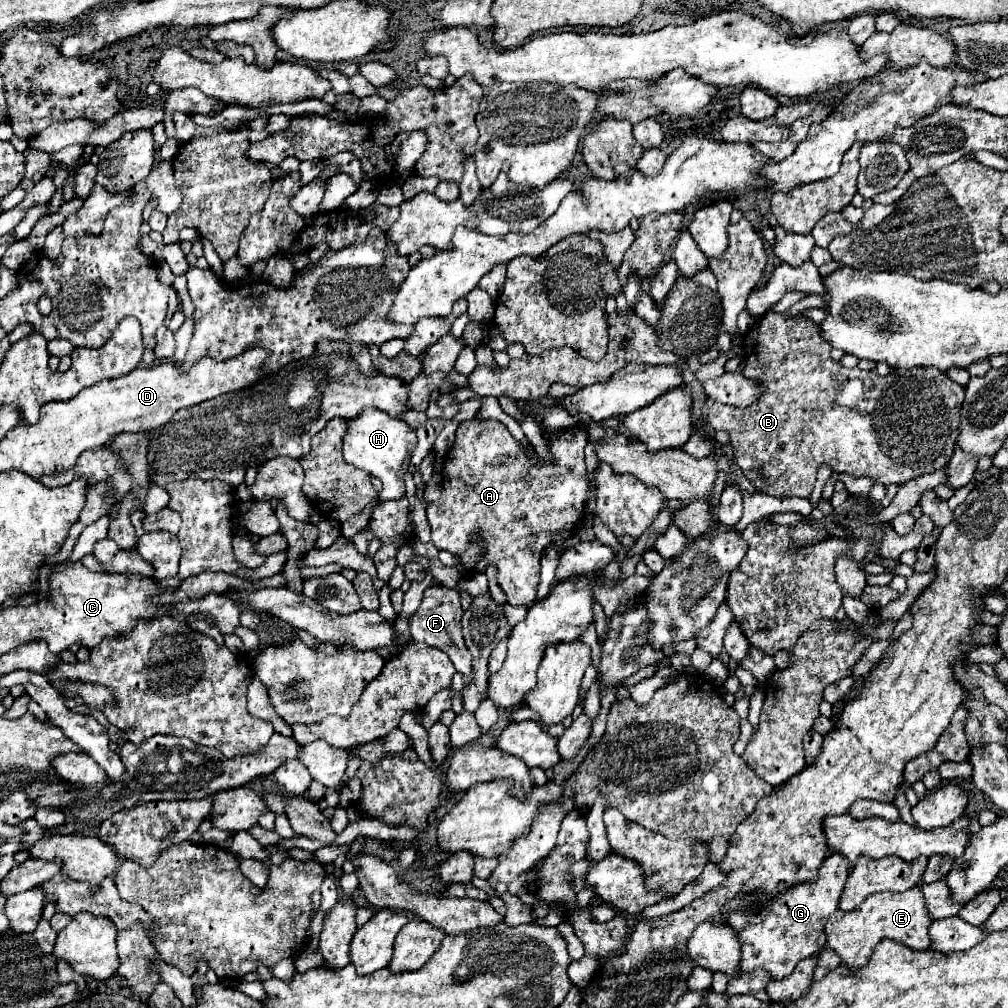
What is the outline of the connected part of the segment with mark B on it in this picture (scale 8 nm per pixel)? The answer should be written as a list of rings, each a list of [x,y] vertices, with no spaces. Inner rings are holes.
[[[768,310],[744,336],[742,342],[742,358],[744,358],[744,370],[742,374],[746,374],[746,378],[754,380],[758,386],[762,386],[762,394],[748,406],[748,408],[736,408],[736,406],[728,406],[728,404],[710,404],[708,408],[708,422],[712,426],[712,430],[726,430],[734,448],[734,456],[736,456],[736,464],[742,468],[744,476],[758,488],[758,492],[764,492],[768,496],[776,496],[776,498],[806,498],[810,496],[814,484],[816,484],[816,474],[820,470],[820,466],[830,466],[834,472],[846,472],[854,478],[860,476],[870,476],[880,484],[904,484],[916,476],[922,474],[930,474],[942,466],[948,464],[950,456],[954,454],[954,444],[956,444],[956,436],[958,436],[958,420],[960,420],[960,406],[964,400],[964,388],[958,386],[956,382],[952,382],[944,372],[938,372],[936,368],[908,368],[908,370],[892,370],[888,376],[878,376],[876,370],[864,372],[858,370],[858,367],[848,370],[844,368],[840,362],[834,362],[830,358],[830,342],[824,340],[822,330],[806,316],[796,314],[796,316],[786,316],[782,312],[774,312]]]

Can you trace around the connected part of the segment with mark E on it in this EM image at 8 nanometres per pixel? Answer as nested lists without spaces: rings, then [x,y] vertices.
[[[910,888],[904,894],[896,892],[880,892],[874,896],[868,896],[854,912],[834,912],[834,916],[828,918],[824,932],[828,938],[828,946],[842,958],[842,966],[846,968],[862,968],[870,954],[874,952],[874,946],[890,938],[898,944],[904,944],[912,950],[928,950],[930,938],[928,938],[928,926],[930,918],[926,912],[926,906],[922,902],[922,892],[920,888]]]

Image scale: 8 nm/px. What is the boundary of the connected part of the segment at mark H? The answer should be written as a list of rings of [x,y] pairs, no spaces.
[[[364,408],[358,414],[358,420],[348,422],[348,434],[344,436],[344,460],[364,472],[370,472],[382,482],[382,492],[374,504],[370,504],[370,512],[364,512],[362,516],[354,516],[354,520],[346,520],[342,524],[342,536],[346,540],[352,540],[358,530],[368,526],[372,508],[378,502],[384,500],[396,500],[398,496],[404,494],[404,470],[408,470],[410,456],[416,448],[416,432],[404,422],[404,420],[394,420],[390,414],[378,410],[378,408]]]

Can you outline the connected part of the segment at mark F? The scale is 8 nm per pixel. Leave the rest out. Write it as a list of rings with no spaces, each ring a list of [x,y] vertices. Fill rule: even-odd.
[[[430,586],[424,590],[420,608],[410,616],[410,634],[416,642],[424,642],[428,646],[444,650],[454,668],[464,674],[464,682],[470,682],[470,652],[462,640],[460,632],[460,618],[462,618],[462,608],[460,608],[460,594],[458,590],[448,590],[444,586]]]

